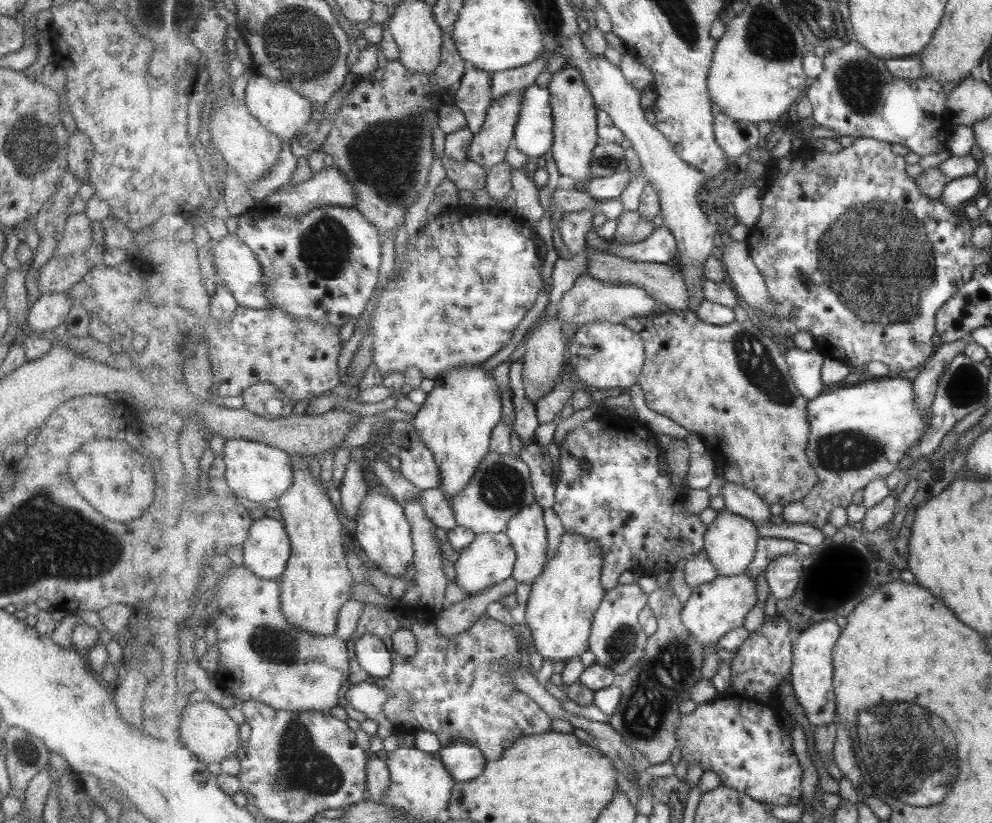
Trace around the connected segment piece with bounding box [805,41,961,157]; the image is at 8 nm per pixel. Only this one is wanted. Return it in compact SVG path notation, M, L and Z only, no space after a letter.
M855 41L831 53L827 52L824 57L824 72L816 80L811 81L805 93L812 104L814 120L823 128L833 130L839 137L849 136L853 140L876 138L879 141L890 142L894 147L902 150L917 153L919 157L948 152L939 148L929 150L929 130L931 130L931 136L939 137L941 144L947 142L945 137L949 136L955 126L952 122L952 113L948 112L946 101L961 82L949 81L941 85L939 81L925 75L915 80L896 78L889 72L886 62L885 59L869 54L867 48L863 48L859 42Z

